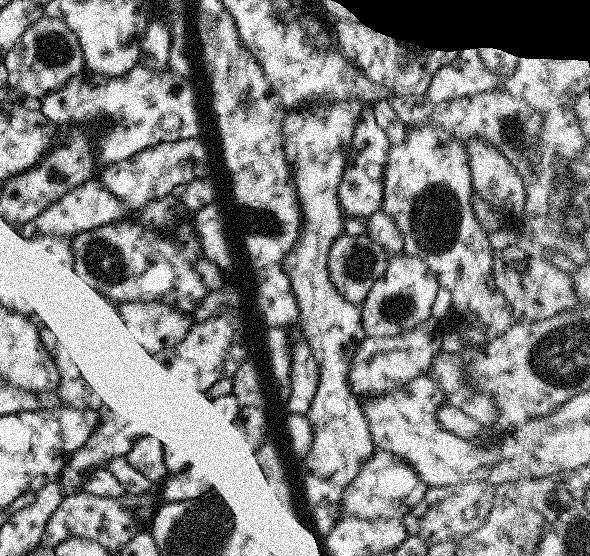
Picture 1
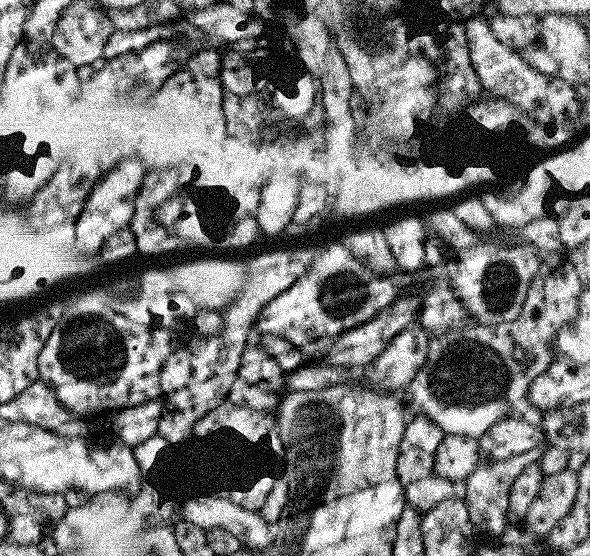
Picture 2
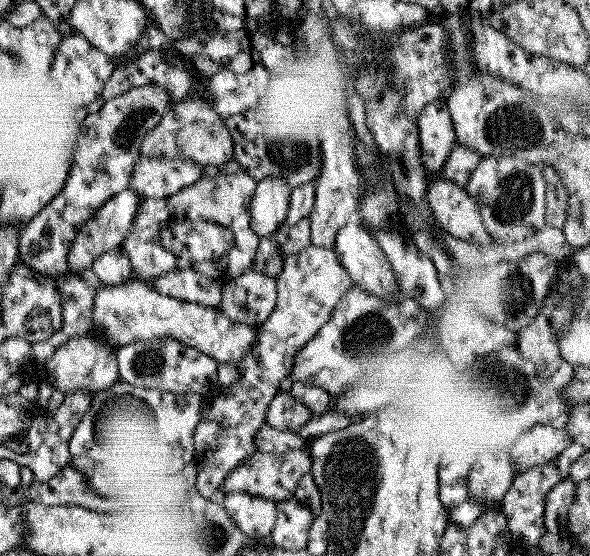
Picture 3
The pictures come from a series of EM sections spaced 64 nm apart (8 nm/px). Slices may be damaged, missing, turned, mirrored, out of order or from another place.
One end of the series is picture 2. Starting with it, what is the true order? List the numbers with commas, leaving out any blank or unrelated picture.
2, 3, 1

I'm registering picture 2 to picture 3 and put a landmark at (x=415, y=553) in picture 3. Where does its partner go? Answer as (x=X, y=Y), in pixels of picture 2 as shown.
(x=370, y=527)

